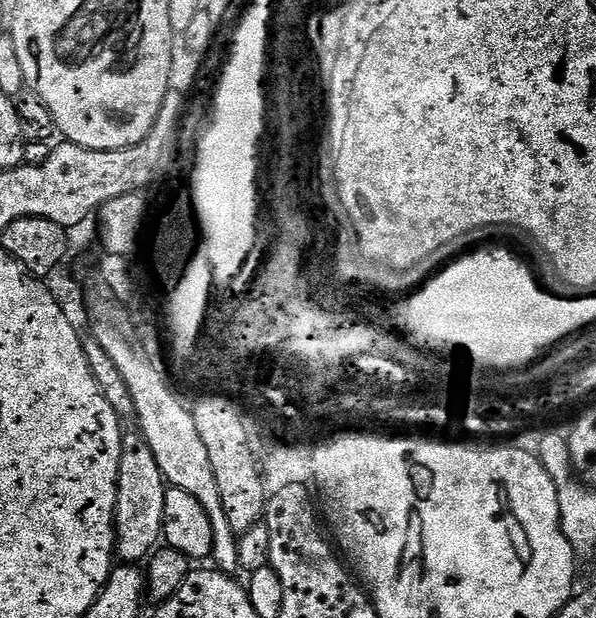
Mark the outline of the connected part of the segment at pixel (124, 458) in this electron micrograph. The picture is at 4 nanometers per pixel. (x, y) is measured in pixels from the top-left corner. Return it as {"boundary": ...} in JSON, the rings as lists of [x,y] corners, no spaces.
{"boundary":[[[126,432],[122,436],[114,508],[116,554],[126,564],[141,563],[141,558],[149,559],[152,551],[159,545],[164,524],[164,496],[168,489],[168,483],[156,464],[156,456],[152,456],[152,448],[148,448],[141,433],[133,433]]]}

